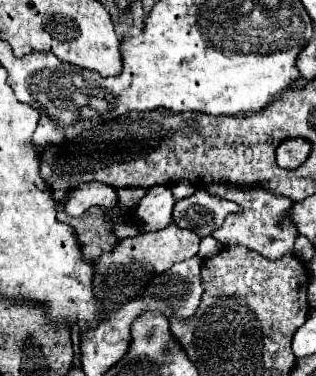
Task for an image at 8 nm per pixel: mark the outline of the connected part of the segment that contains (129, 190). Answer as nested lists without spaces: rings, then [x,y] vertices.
[[[122,187],[116,191],[118,199],[116,199],[116,209],[118,209],[118,221],[120,223],[128,223],[128,225],[138,225],[138,217],[136,217],[136,207],[140,203],[140,199],[148,193],[146,187]]]

